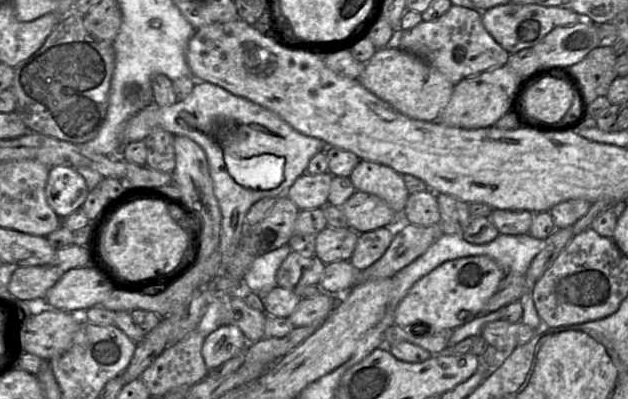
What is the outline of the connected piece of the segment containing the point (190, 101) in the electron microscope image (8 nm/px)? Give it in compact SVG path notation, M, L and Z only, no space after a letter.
M196 81L192 92L183 101L166 107L159 107L153 103L133 115L125 124L123 144L143 141L153 129L163 129L174 136L188 137L206 154L214 194L222 215L220 251L224 272L233 260L245 231L246 214L252 205L263 198L278 198L285 195L296 179L307 172L311 158L318 152L325 152L328 147L323 140L295 130L276 113L206 81Z

